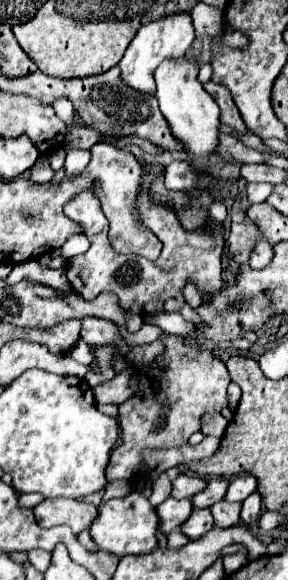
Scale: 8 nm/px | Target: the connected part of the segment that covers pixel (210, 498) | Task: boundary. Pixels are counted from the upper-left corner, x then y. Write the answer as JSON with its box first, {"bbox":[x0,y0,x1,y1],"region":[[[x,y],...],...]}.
{"bbox":[194,478,230,508],"region":[[[226,478],[208,480],[208,486],[198,496],[194,496],[194,508],[210,508],[212,504],[220,502],[226,496],[228,484],[230,482]]]}

